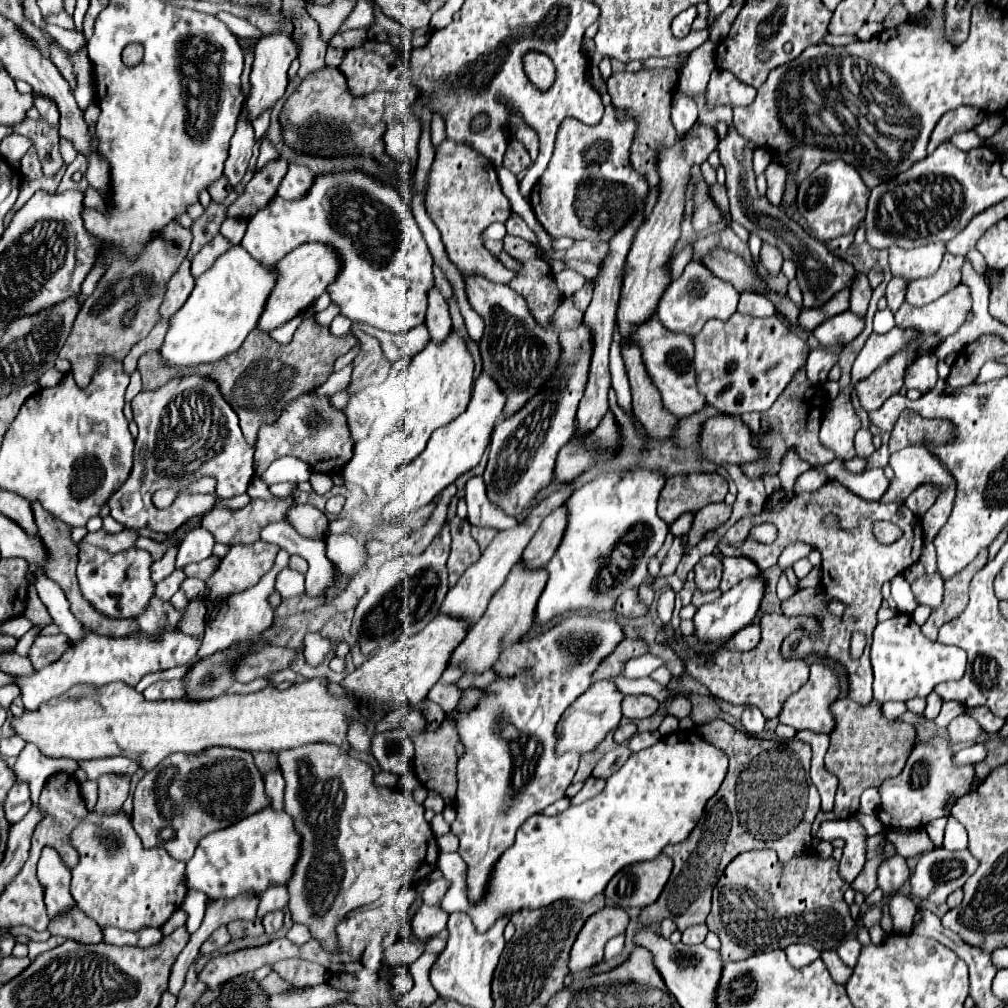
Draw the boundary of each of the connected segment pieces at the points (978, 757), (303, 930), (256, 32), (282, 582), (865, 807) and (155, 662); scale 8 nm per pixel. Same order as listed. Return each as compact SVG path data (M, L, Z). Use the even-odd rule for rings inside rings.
M981 743L981 745L969 745L969 747L961 749L961 751L957 751L957 755L955 755L955 763L957 763L957 765L979 763L979 761L983 761L985 757L987 757L987 749L985 749L983 743Z
M293 925L293 927L289 929L287 937L289 937L291 943L295 943L295 945L303 945L303 943L307 943L307 941L311 939L307 927L301 927L301 925Z
M220 11L216 14L216 17L223 21L238 37L255 37L259 39L265 35L259 28L250 24L247 20L236 17L229 12Z
M284 568L276 577L275 590L282 598L295 597L303 593L303 575L297 571ZM281 587L281 591L279 591Z
M869 787L869 789L861 795L861 803L859 803L857 813L873 815L873 813L877 813L877 807L879 807L879 791L877 791L877 787Z
M165 629L157 635L127 637L127 639L113 639L113 637L101 637L101 635L89 633L83 643L71 645L71 649L59 661L47 665L45 669L33 675L15 677L15 685L21 691L25 709L35 711L41 703L49 701L51 697L67 693L67 689L77 683L89 683L93 687L101 687L115 681L123 681L135 687L147 673L165 671L165 669L173 669L189 663L195 657L199 645L201 645L201 639L183 635L179 629Z

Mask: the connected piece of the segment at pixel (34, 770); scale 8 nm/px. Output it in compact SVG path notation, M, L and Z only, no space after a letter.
M25 745L25 749L17 757L17 763L13 765L15 783L29 785L32 803L38 803L39 793L49 775L59 773L59 771L69 771L73 775L77 769L79 769L77 761L47 757L47 755L39 753L39 749L35 745Z

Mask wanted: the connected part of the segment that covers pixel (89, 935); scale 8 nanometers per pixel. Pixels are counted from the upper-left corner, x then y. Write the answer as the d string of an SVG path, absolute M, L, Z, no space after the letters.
M73 907L67 913L59 915L55 921L51 921L49 931L51 935L61 935L65 939L73 939L79 943L101 943L103 941L101 927L91 917L87 917L83 911L79 911L79 907Z

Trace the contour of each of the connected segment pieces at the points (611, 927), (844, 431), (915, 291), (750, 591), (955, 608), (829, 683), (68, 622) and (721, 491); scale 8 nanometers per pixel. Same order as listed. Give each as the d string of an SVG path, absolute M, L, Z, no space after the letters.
M605 907L603 911L589 917L577 935L577 941L573 943L569 969L583 971L599 963L603 959L605 943L611 937L625 933L627 923L629 917L621 907Z
M853 385L839 391L839 395L831 403L829 413L823 419L821 433L819 433L823 445L835 451L837 459L840 460L849 460L856 456L853 439L861 427L861 419L849 401L851 391Z
M946 253L940 267L931 277L915 279L907 289L907 303L927 305L951 291L961 282L961 269L965 257Z
M761 575L739 581L739 583L737 583L735 587L731 587L727 593L723 593L717 601L699 607L699 611L697 611L695 619L693 619L693 621L695 621L695 637L697 637L699 641L703 641L703 643L731 637L733 633L737 633L739 629L747 627L747 625L755 619L763 595L765 595L765 579L763 579Z
M982 550L977 558L969 564L967 569L963 569L961 573L957 573L955 577L947 579L945 581L945 597L943 597L943 603L933 609L929 621L921 627L923 635L927 639L937 639L937 631L943 623L951 621L953 617L957 617L959 613L963 613L963 609L967 607L967 601L969 601L969 583L973 579L973 575L985 566L987 561L988 550Z
M813 661L811 663L809 681L797 693L793 693L787 699L787 703L783 705L783 711L779 715L779 723L791 725L797 731L811 729L815 733L831 733L831 729L835 729L835 719L831 717L831 709L829 707L831 707L831 703L837 701L839 689L841 687L839 687L839 675L837 675L837 671L831 669L831 667L825 667L819 661Z
M39 569L35 573L35 579L39 579L35 583L35 589L37 589L37 595L39 599L43 601L43 605L47 607L53 623L57 623L61 627L61 631L65 635L69 635L69 639L73 643L79 643L83 641L85 633L83 633L83 625L75 623L75 617L69 613L69 601L65 597L65 593L61 591L61 587L57 583L53 583L51 579L47 579L43 575L43 569Z
M683 473L669 477L659 495L659 517L671 525L685 513L697 513L709 503L721 503L727 495L727 481L717 473Z

